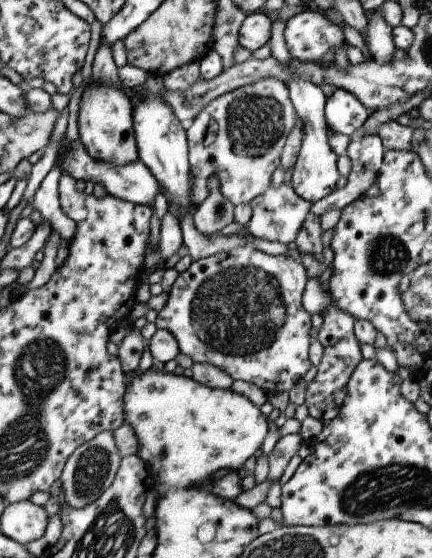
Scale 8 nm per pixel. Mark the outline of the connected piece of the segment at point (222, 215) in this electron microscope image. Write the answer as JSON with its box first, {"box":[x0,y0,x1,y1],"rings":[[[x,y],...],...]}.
{"box":[193,176,233,235],"rings":[[[210,176],[206,182],[208,196],[194,209],[193,225],[203,235],[214,234],[233,221],[233,204],[220,194],[218,178]]]}

